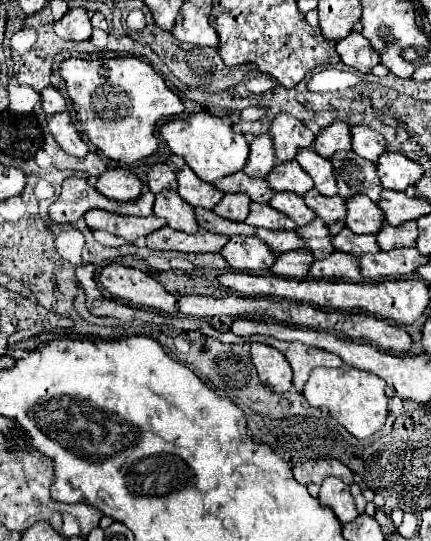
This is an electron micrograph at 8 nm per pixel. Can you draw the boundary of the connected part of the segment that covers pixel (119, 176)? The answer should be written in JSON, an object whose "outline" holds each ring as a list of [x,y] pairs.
{"outline":[[[108,169],[98,177],[96,189],[112,201],[128,203],[142,195],[144,183],[128,169]]]}

